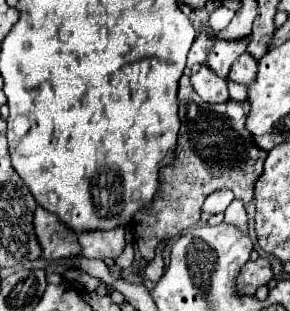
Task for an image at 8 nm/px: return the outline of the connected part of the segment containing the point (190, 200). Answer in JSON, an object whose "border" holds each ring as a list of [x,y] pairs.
{"border":[[[182,75],[180,79],[178,97],[182,127],[178,133],[176,159],[172,165],[160,169],[160,193],[156,195],[154,205],[146,213],[134,217],[134,237],[146,261],[154,259],[154,249],[160,239],[172,239],[200,221],[200,207],[210,193],[230,189],[244,201],[244,205],[248,205],[254,197],[254,183],[264,171],[262,167],[268,155],[268,151],[252,141],[252,133],[248,133],[248,101],[208,105],[194,93],[188,75]]]}

